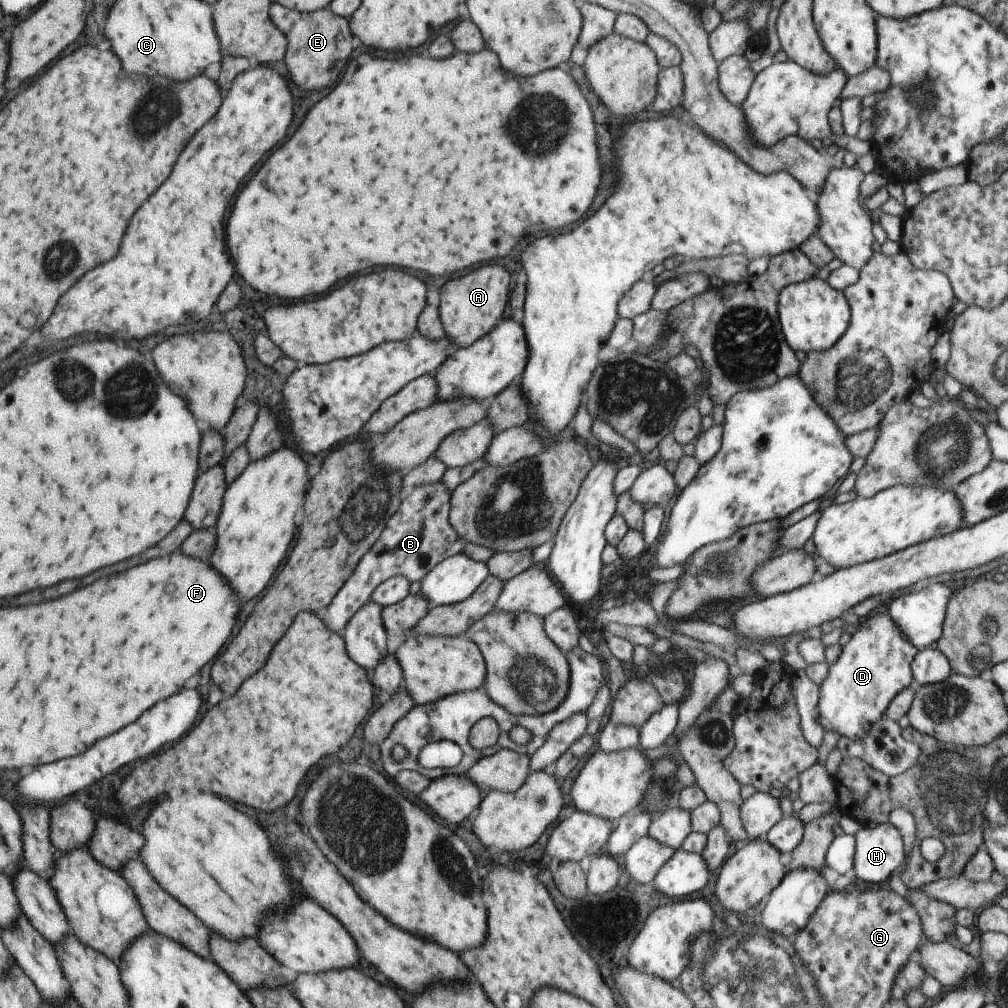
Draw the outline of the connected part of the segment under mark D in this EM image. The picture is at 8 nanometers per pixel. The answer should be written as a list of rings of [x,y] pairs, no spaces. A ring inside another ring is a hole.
[[[874,614],[868,620],[861,620],[859,630],[842,648],[838,660],[829,666],[828,676],[819,687],[817,722],[824,732],[836,732],[850,741],[867,736],[886,715],[892,700],[914,684],[911,668],[918,652],[890,614]]]

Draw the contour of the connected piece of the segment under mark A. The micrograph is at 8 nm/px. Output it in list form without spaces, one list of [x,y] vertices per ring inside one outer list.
[[[488,264],[460,278],[452,278],[442,286],[438,307],[440,320],[453,346],[470,347],[494,330],[508,306],[508,284],[508,272],[496,264]]]

